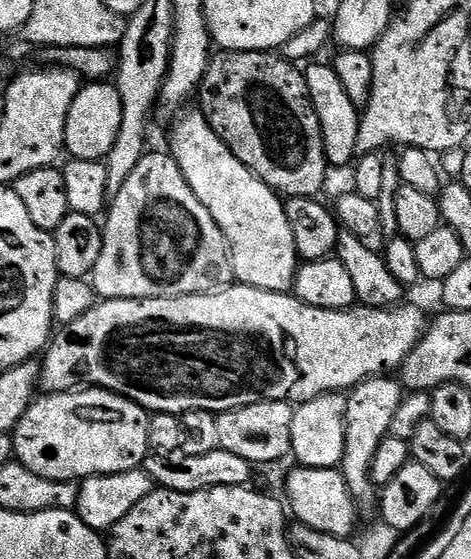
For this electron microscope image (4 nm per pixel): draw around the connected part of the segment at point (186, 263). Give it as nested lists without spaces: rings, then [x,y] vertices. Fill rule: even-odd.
[[[148,151],[133,166],[125,186],[110,201],[105,216],[101,258],[90,274],[96,297],[103,300],[152,300],[162,296],[199,296],[202,292],[217,292],[232,283],[231,251],[222,230],[213,222],[213,214],[201,206],[201,198],[193,194],[185,174],[166,151]]]

